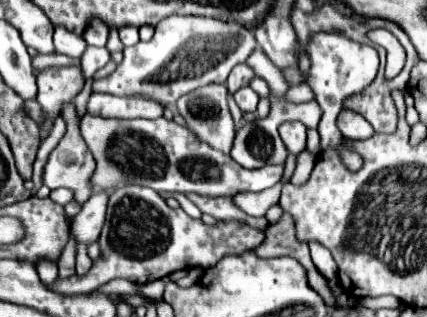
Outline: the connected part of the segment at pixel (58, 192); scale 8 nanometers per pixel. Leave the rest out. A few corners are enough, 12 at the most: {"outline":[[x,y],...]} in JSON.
{"outline":[[58,188],[50,192],[50,198],[66,206],[74,200],[72,190]]}

